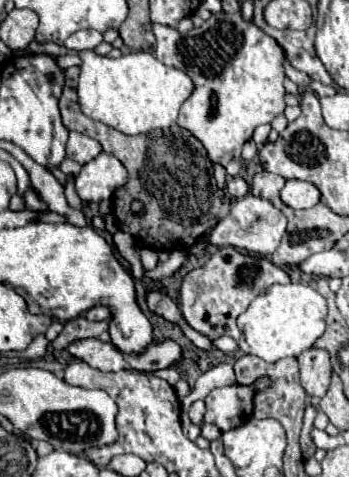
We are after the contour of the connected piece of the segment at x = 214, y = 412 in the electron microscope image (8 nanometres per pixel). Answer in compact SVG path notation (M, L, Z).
M269 376L257 378L253 384L231 384L215 388L205 398L205 422L215 424L221 432L245 424L253 414L253 400L257 392L271 388L273 380Z

